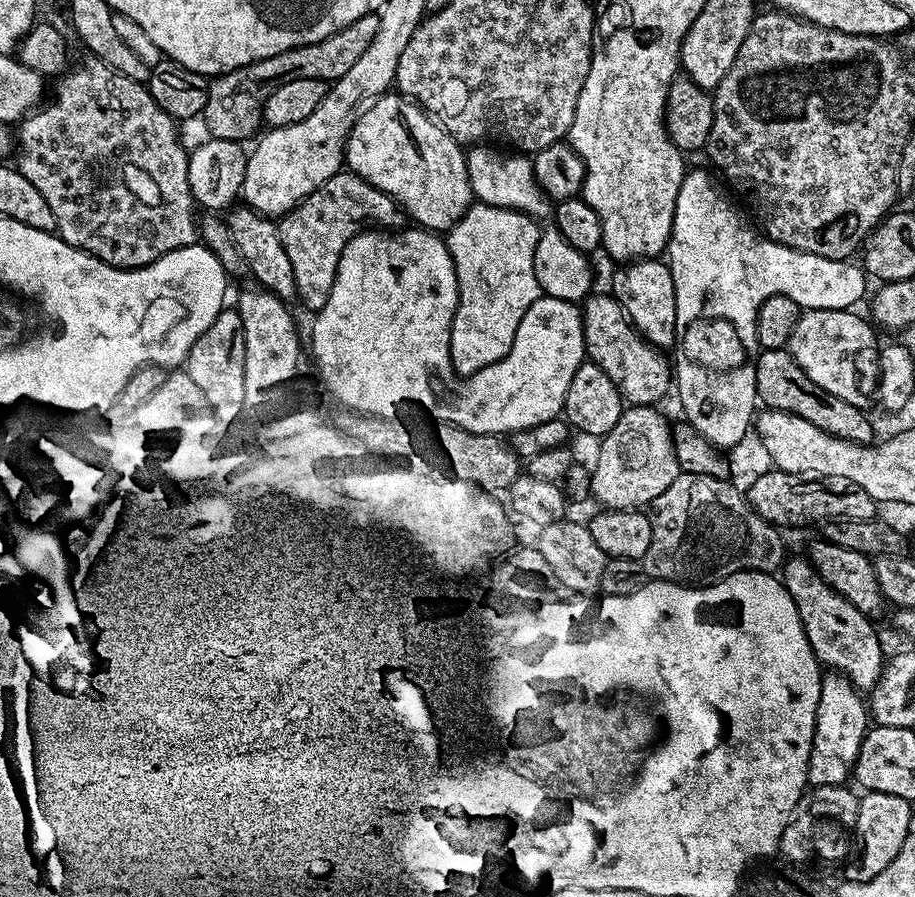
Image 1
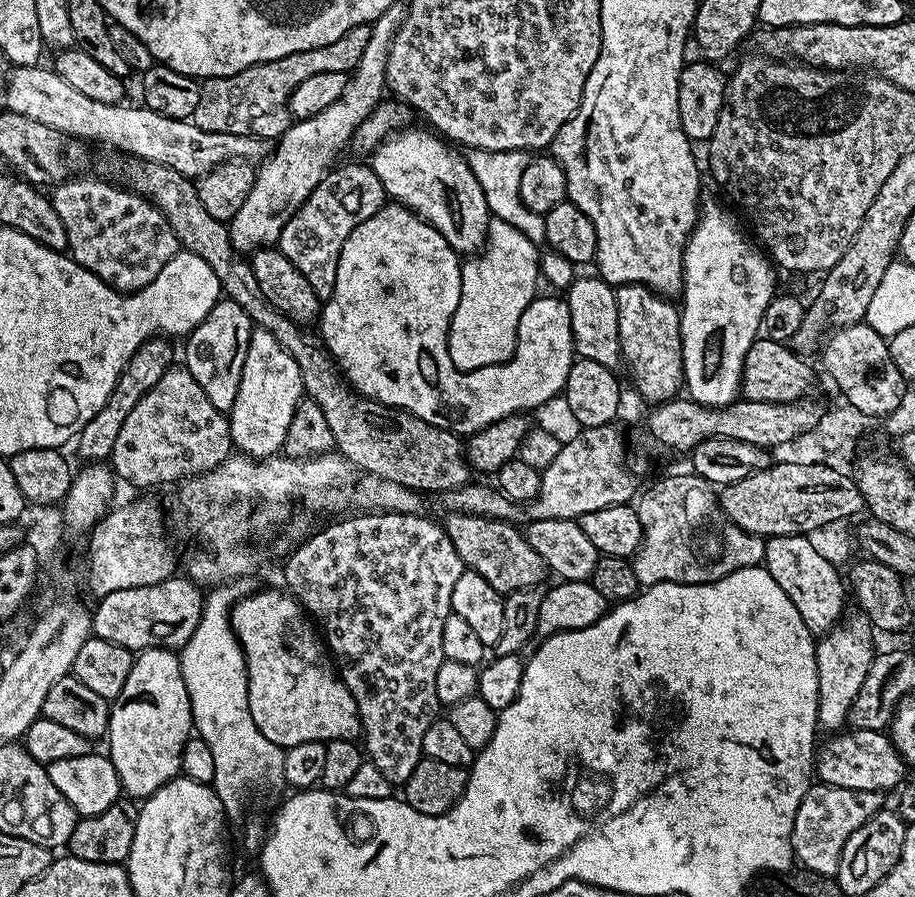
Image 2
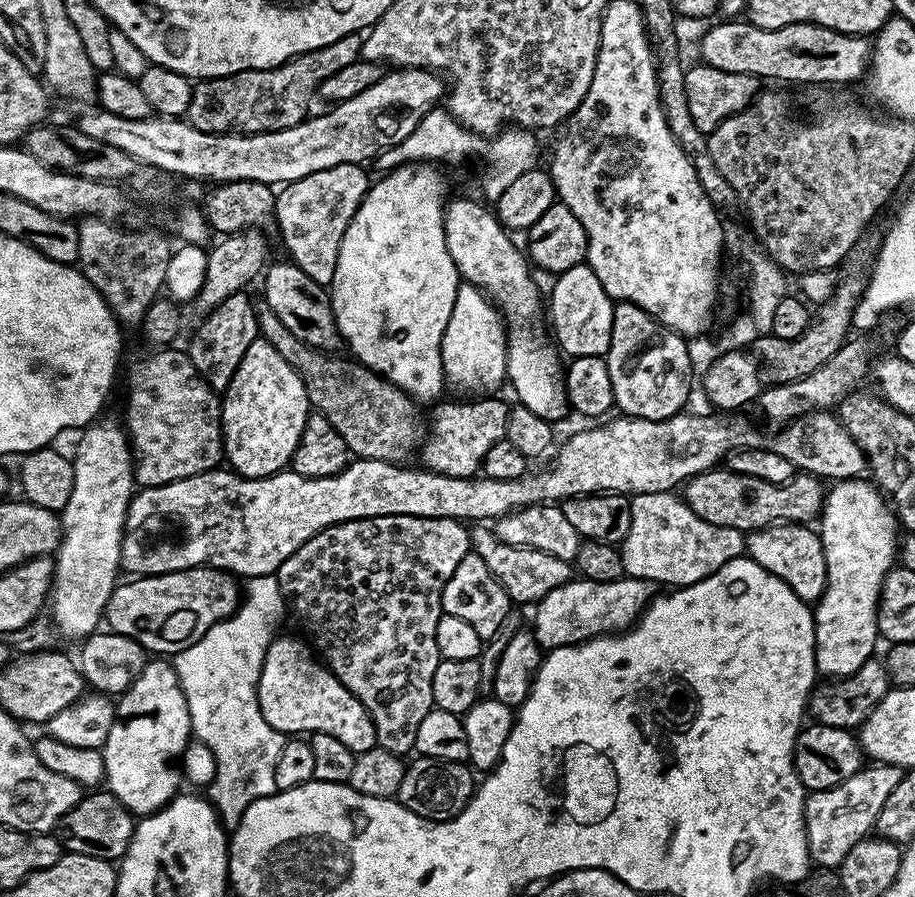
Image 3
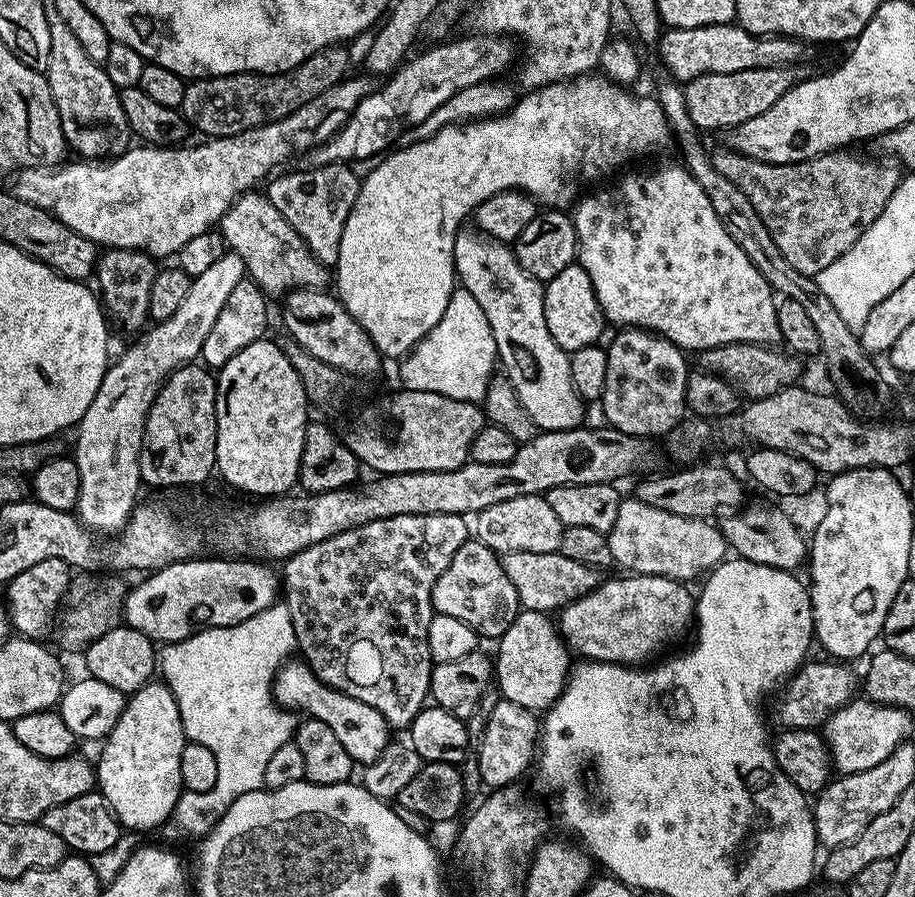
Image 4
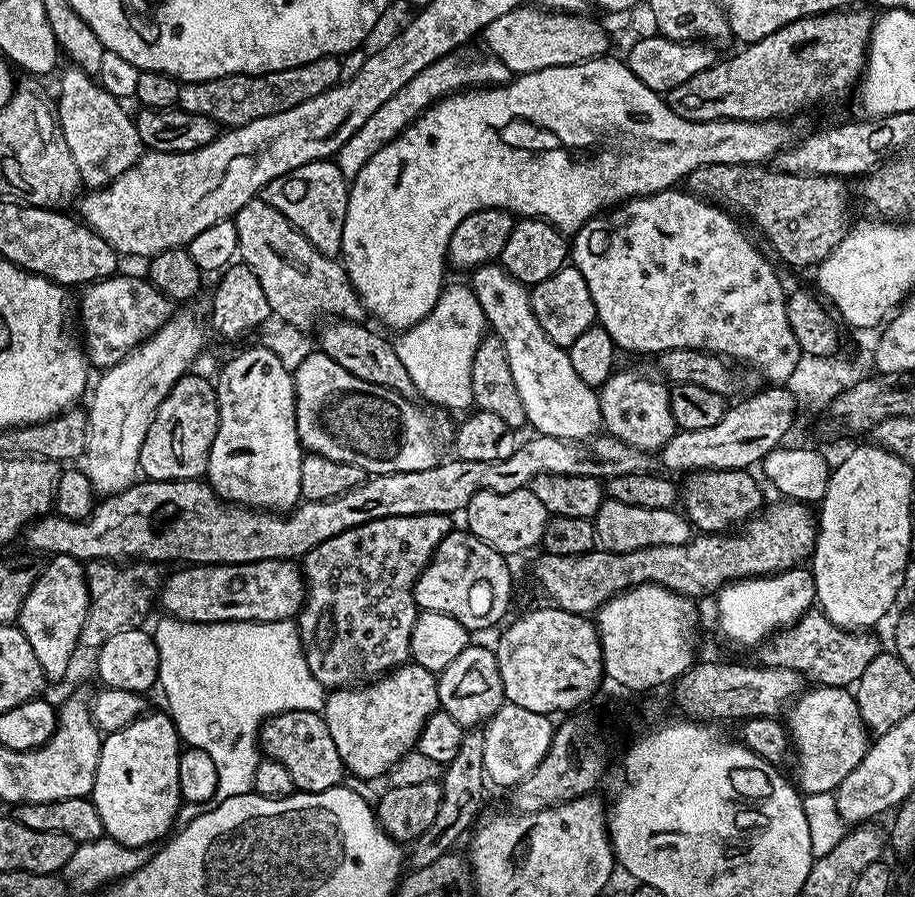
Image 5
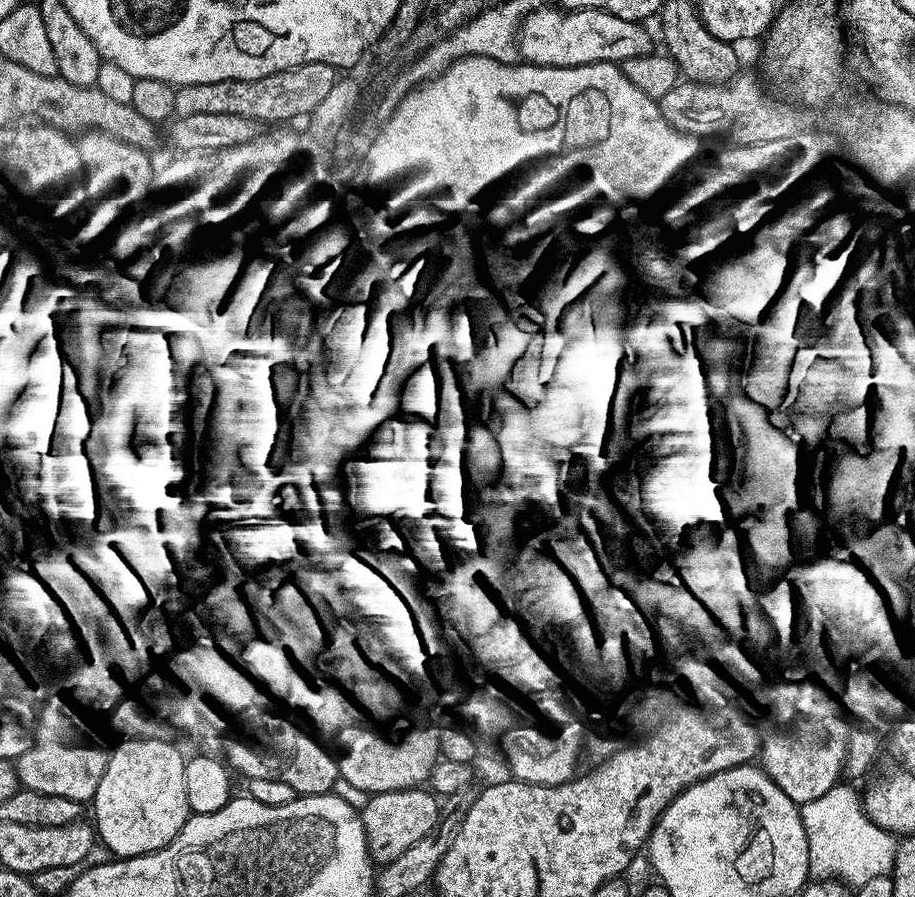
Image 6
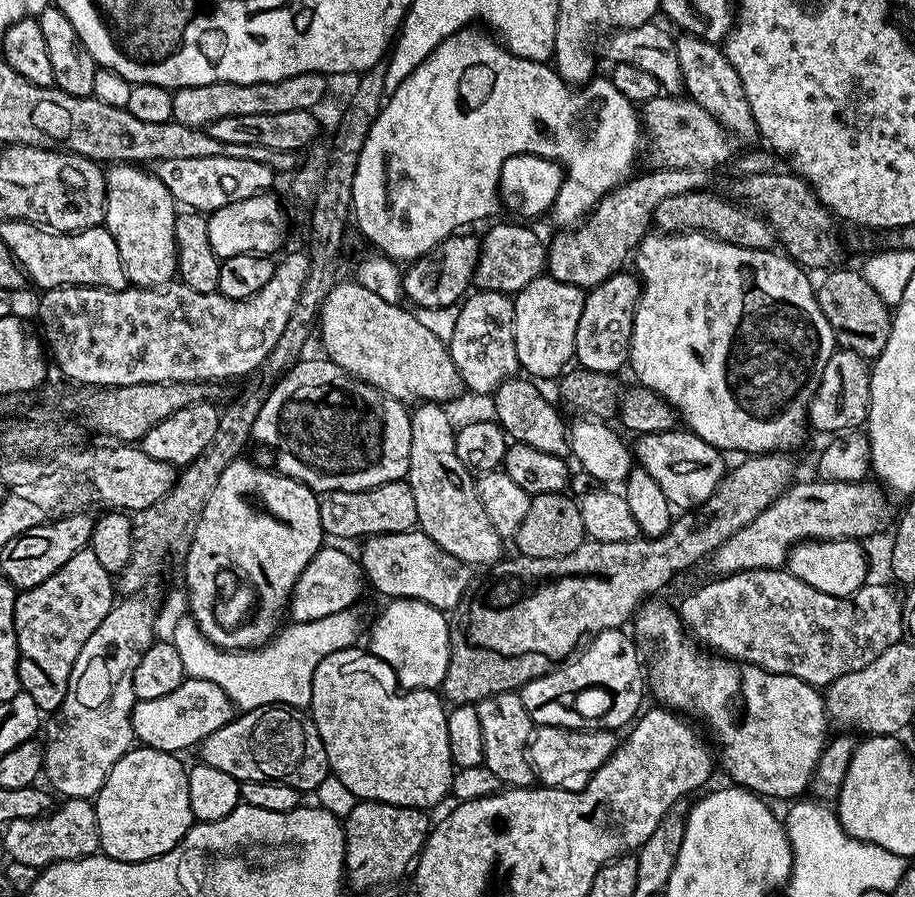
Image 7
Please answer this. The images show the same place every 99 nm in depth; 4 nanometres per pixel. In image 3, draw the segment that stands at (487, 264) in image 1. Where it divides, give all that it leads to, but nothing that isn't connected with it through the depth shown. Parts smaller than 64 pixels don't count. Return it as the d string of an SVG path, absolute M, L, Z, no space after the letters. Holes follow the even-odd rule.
M461 283L458 294L454 298L454 310L450 310L450 322L446 322L446 330L442 334L442 366L444 379L456 388L469 388L476 392L479 388L496 388L505 383L508 375L508 329L504 317L496 309L496 305L472 284Z

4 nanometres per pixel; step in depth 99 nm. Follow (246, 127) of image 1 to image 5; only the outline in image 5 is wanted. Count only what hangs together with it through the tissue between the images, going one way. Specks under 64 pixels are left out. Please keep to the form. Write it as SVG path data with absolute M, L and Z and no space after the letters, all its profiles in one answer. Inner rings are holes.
M323 56L297 68L269 72L262 76L189 80L181 83L178 107L190 114L202 114L225 129L241 128L246 122L254 122L254 118L266 118L270 114L282 114L282 110L291 110L293 106L299 106L330 90L340 81L340 60L335 56Z

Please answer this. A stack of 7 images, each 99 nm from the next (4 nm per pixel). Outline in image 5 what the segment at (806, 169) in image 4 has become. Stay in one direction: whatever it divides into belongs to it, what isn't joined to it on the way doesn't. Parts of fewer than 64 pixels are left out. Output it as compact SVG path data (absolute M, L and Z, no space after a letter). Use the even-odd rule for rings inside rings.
M707 164L686 177L687 191L733 213L741 212L756 223L790 267L810 270L842 243L853 223L852 200L844 184L838 176L784 173L764 164Z

